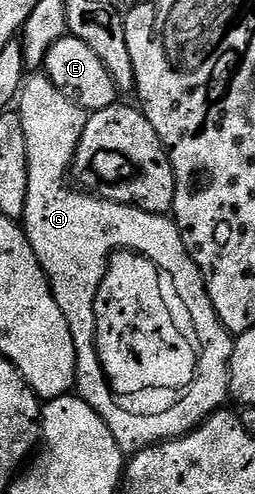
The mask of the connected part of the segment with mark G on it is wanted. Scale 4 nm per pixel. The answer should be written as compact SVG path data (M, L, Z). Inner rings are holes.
M35 72L22 82L16 112L20 115L20 123L24 123L24 139L30 145L28 201L24 207L22 221L28 243L32 243L32 251L40 267L46 272L46 278L50 280L56 303L60 303L60 311L64 311L64 319L68 319L68 327L76 343L77 396L85 399L96 411L96 415L100 415L104 423L108 423L108 431L112 431L116 443L126 455L138 453L160 441L191 433L227 404L230 397L230 356L235 338L220 323L212 307L212 299L208 299L206 294L202 273L184 247L178 224L173 216L164 213L149 213L134 205L106 201L89 191L79 191L77 188L66 189L66 177L68 181L88 114L76 102L68 99L65 93L59 91L45 72ZM118 243L142 249L174 275L176 285L182 287L184 301L194 313L198 333L204 345L200 381L182 391L156 391L158 397L178 393L178 405L174 405L174 409L168 409L166 413L158 409L160 417L134 417L120 411L122 403L118 401L122 397L116 397L108 391L92 351L92 295L96 293L96 283L104 269L104 255Z

